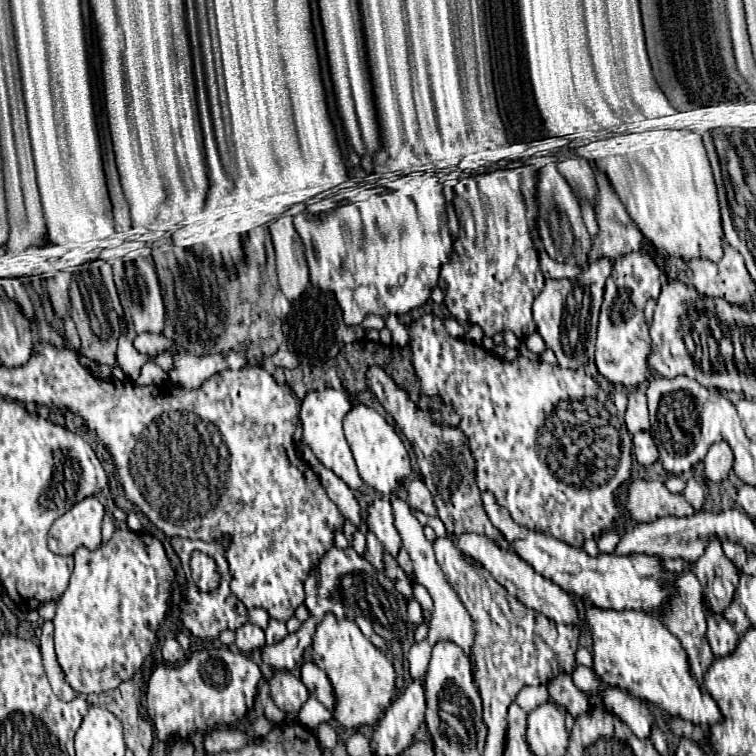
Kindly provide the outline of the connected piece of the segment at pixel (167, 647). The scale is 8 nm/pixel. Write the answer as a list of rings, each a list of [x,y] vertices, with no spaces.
[[[167,637],[161,651],[163,651],[163,659],[167,663],[179,663],[179,661],[185,659],[185,651],[181,649],[181,645],[177,643],[175,637]]]

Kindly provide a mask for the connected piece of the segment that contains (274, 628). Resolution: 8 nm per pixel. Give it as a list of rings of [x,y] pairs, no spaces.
[[[271,619],[271,621],[269,621],[269,627],[265,629],[265,635],[267,635],[267,645],[279,643],[281,639],[287,637],[285,623],[281,623],[281,621],[277,621],[277,619]]]

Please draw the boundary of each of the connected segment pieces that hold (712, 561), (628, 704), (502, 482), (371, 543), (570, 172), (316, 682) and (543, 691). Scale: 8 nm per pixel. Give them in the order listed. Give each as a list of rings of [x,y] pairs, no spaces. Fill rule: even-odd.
[[[711,539],[705,553],[695,563],[695,575],[711,603],[713,613],[723,613],[731,603],[739,583],[739,569],[725,557],[721,539]]]
[[[605,687],[601,691],[601,699],[605,703],[605,709],[617,715],[623,723],[627,723],[637,737],[649,737],[653,715],[637,697],[631,697],[629,693],[623,693],[617,687]]]
[[[435,315],[415,319],[409,325],[409,335],[421,391],[429,397],[439,395],[445,403],[457,407],[461,415],[459,427],[467,435],[477,461],[475,479],[479,489],[491,491],[519,527],[581,547],[585,539],[599,537],[625,521],[625,511],[615,503],[615,491],[631,479],[631,437],[625,429],[623,415],[595,379],[583,371],[561,369],[559,365],[531,361],[523,355],[515,361],[503,361],[481,345],[451,337],[443,321]],[[551,447],[561,447],[565,461],[549,461]]]
[[[367,533],[367,549],[365,549],[365,559],[381,573],[385,573],[385,563],[383,563],[383,545],[377,541],[373,533]]]
[[[567,157],[557,163],[557,169],[561,171],[561,175],[565,175],[567,183],[573,187],[573,193],[579,199],[587,199],[593,205],[595,195],[597,195],[597,187],[595,187],[593,171],[591,171],[587,159]]]
[[[311,661],[301,665],[301,681],[305,683],[305,687],[309,689],[309,695],[319,699],[325,707],[329,707],[333,711],[335,707],[335,697],[333,697],[333,687],[329,677]]]
[[[537,685],[537,687],[523,687],[517,695],[517,705],[523,709],[523,711],[531,711],[535,709],[537,705],[545,703],[549,699],[549,693],[547,693],[547,685]]]

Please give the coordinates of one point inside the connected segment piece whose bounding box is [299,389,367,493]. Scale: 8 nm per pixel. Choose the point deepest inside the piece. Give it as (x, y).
(322, 412)

